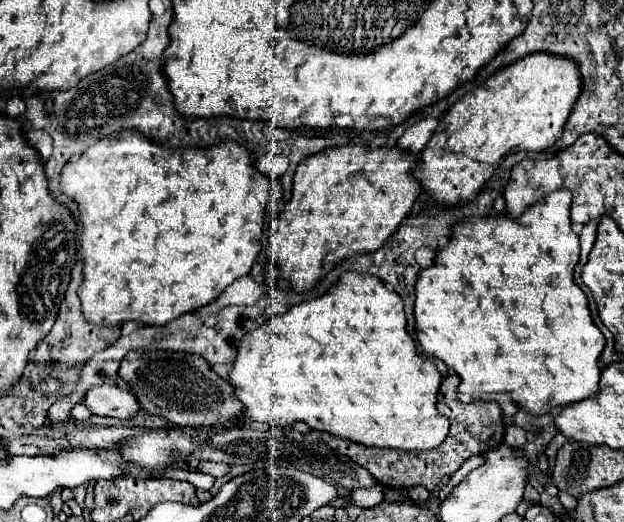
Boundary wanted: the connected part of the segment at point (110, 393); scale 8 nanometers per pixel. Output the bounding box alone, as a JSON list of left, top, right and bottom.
[82,384,140,418]

